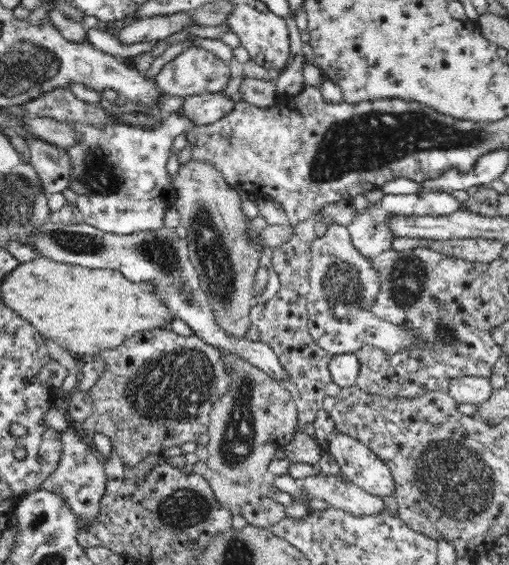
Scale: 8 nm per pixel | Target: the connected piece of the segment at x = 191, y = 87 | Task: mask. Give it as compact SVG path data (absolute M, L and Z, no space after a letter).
M191 46L166 63L154 77L154 81L164 96L170 95L186 100L195 95L224 91L231 77L230 69L226 65L227 63L214 53L200 46Z

